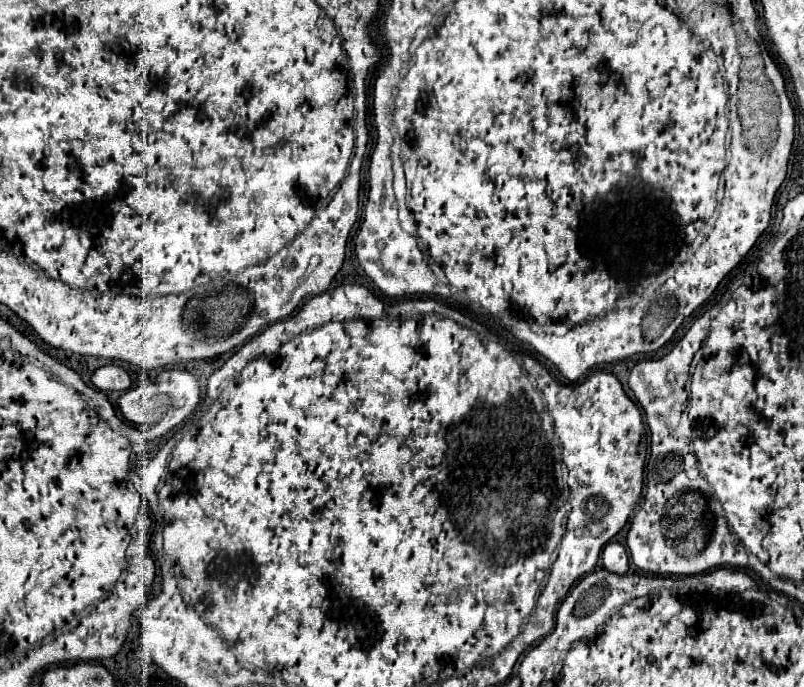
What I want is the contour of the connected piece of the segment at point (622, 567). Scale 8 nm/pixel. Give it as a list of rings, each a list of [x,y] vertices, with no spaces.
[[[611,541],[605,545],[603,549],[603,565],[607,571],[613,571],[613,573],[627,573],[629,569],[629,555],[625,551],[623,545]]]

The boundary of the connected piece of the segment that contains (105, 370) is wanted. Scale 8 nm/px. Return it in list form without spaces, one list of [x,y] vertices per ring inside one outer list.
[[[105,365],[99,367],[93,377],[93,385],[101,391],[127,391],[131,387],[129,373],[119,365]]]

